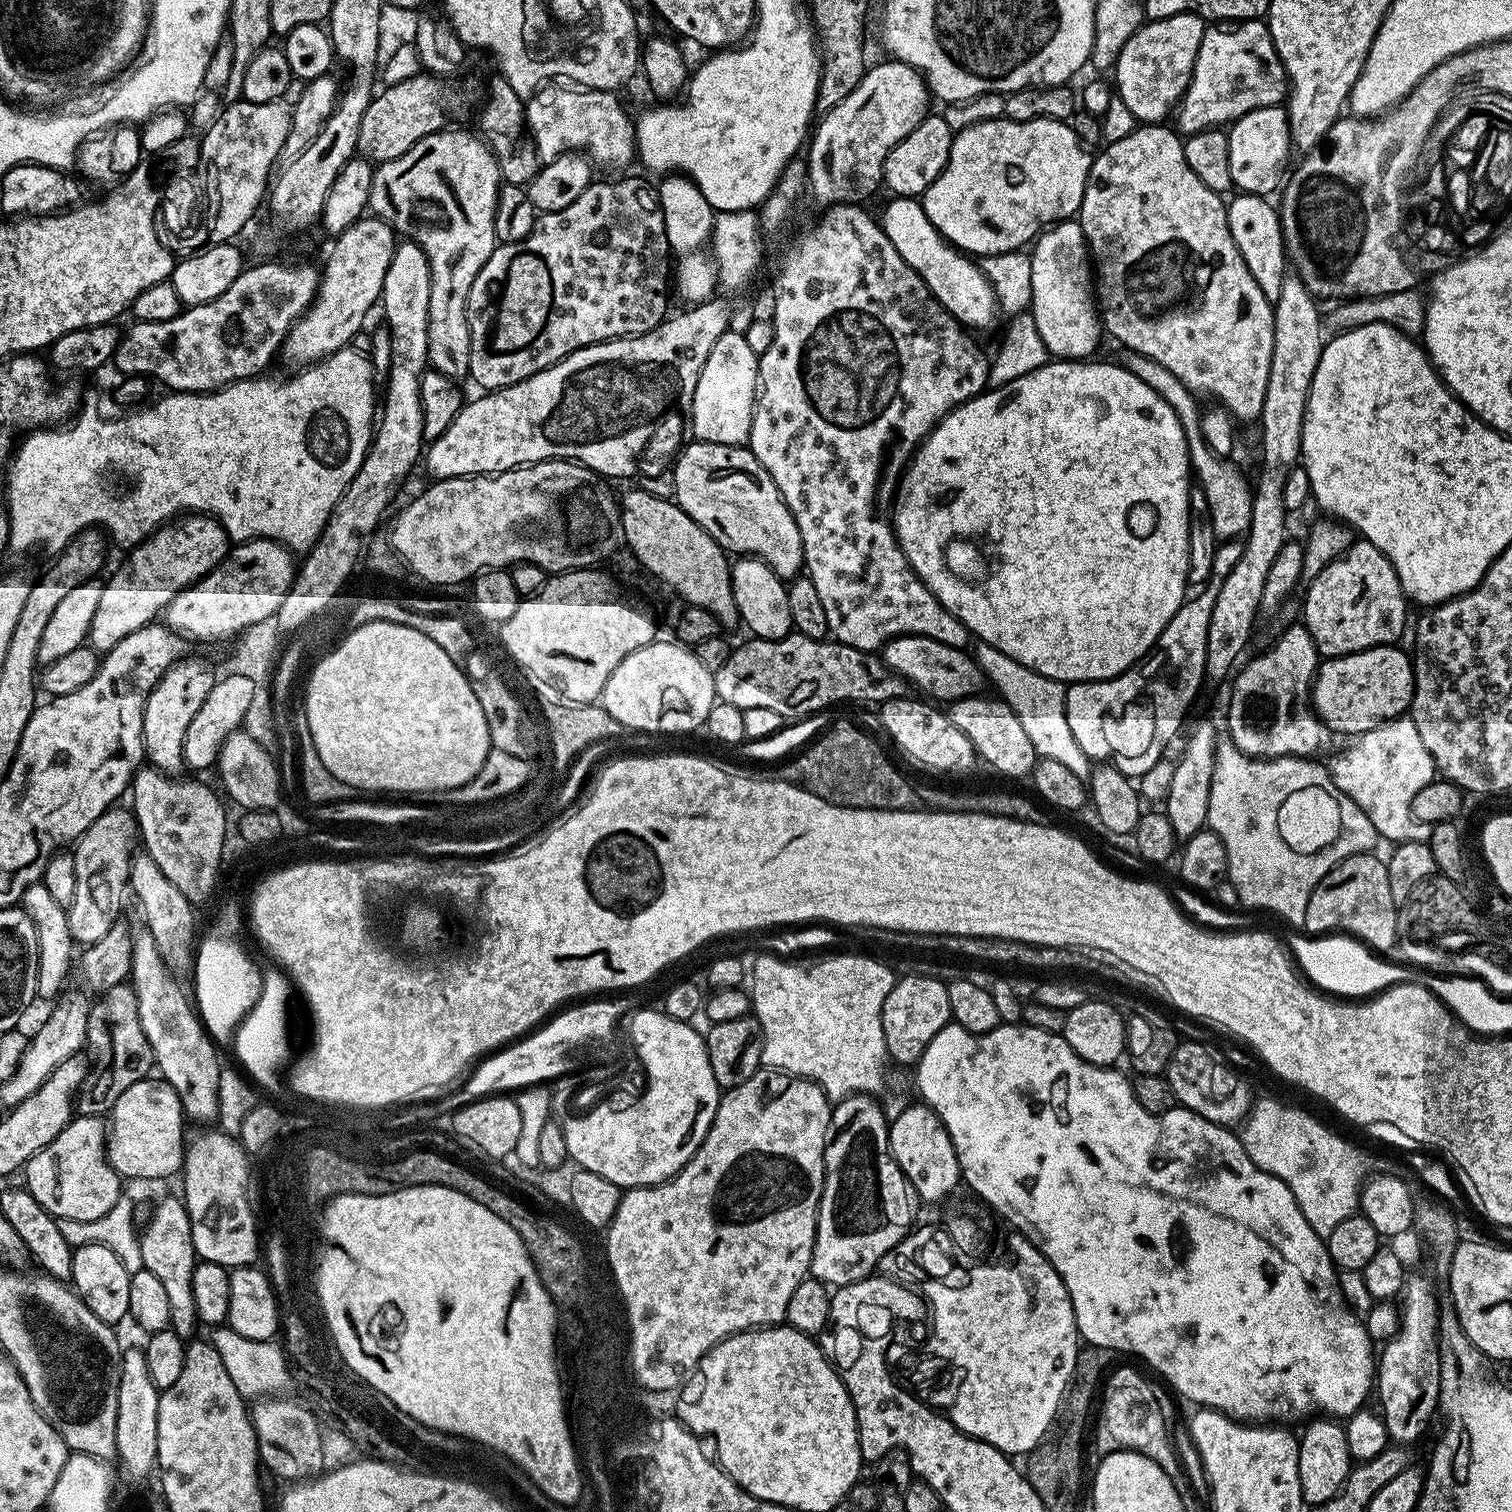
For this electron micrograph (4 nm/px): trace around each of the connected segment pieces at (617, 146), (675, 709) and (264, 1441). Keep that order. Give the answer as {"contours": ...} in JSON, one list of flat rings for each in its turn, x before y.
{"contours":[[[556,86,541,87,526,100,526,128,536,148,536,155,541,161,553,160,569,150,586,150,589,161,596,166,601,164,604,168,624,168,631,160,637,159,636,126,633,117,628,117,628,112,624,109,623,102,616,97,619,95,615,91,587,86,552,87]],[[657,638,634,650,634,654,626,654,626,658,618,662,618,667,606,680,600,699,600,704,612,718,621,723,624,730,633,728,636,732,692,732,695,728,703,729,707,725,710,710,716,703,716,678,713,672,706,670,706,666,698,662,691,647,672,638]],[[280,1398,257,1399,250,1408,261,1465,267,1471,269,1468,278,1479,288,1480,284,1482,303,1482,321,1475,326,1468,324,1436,315,1414,296,1400,276,1399]]]}

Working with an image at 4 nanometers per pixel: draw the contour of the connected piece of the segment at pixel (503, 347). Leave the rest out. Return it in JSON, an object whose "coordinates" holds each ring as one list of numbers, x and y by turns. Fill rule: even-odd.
{"coordinates":[[628,176,625,180,616,180,613,184,599,184,593,182,588,185,586,190,582,190,582,194,578,194,575,202,570,202,570,206,566,206,566,210,558,210,557,212,546,212,536,217,536,224,530,230,530,234,526,234,526,238,522,238,518,242,510,242,509,244,497,243,496,255,494,257,494,268,496,264,496,285,493,288,487,288,484,282,478,282,474,286,470,286,470,294,468,295,468,325,470,326,470,366,468,367,468,376,476,379,481,384,481,389,495,390,505,388,506,386,514,386,518,382,522,382,526,378,530,378,534,374,538,374,542,370,546,370,550,366,554,366,560,360,565,360,567,356,574,350,585,348,591,344,601,344,607,340,621,340,624,336,641,336,650,330,654,330,669,315,668,309,668,292,670,296,670,260,668,264,668,256,670,257,670,249,668,247,668,239,666,238,666,222,664,215,660,209,659,195,644,180,639,180,636,176]]}

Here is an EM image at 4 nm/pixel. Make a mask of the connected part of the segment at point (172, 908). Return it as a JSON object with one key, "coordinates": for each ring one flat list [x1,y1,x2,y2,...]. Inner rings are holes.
{"coordinates":[[140,850,132,857,128,887,131,895,136,895,140,908,144,911,146,931,156,940,156,948,162,954,166,966,177,977,186,977,193,971,196,963,198,937,196,938,196,916,193,904,188,901,186,894,158,870,158,862,150,858,148,853]]}

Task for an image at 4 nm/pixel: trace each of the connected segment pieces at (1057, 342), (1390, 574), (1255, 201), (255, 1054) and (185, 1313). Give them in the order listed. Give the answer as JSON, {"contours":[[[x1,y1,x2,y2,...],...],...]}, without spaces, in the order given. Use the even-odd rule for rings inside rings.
{"contours":[[[1059,221,1045,229,1030,252,1032,268,1032,302,1038,334,1049,355,1059,359,1087,359,1098,346,1102,321,1096,309,1092,263,1087,240,1079,221]],[[1353,539,1352,545,1307,587,1302,623,1321,657,1349,656,1367,648,1395,645,1408,624,1410,601,1398,582,1398,574,1390,558,1366,539]],[[1236,194,1232,201,1227,201,1226,207,1230,234,1242,254,1242,262,1246,262,1246,270,1254,274,1254,282,1258,282,1258,290,1262,290,1265,298,1275,302,1286,275,1286,253,1277,209,1273,205,1271,208,1268,202,1262,196]],[[271,967,261,969,262,990,258,1001,238,1025,232,1038,232,1045,234,1044,236,1054,241,1061,238,1062,251,1079,253,1077,264,1086,273,1084,272,1074,281,1066,288,1050,285,1026,290,982,285,975,282,975,279,967]],[[179,1195,168,1196,157,1208,151,1209,147,1224,139,1233,141,1262,143,1271,154,1274,158,1282,166,1289,166,1298,170,1301,170,1324,182,1338,188,1338,192,1327,198,1321,194,1310,194,1290,192,1279,198,1263,198,1257,192,1241,192,1223,184,1209,184,1201]]]}

